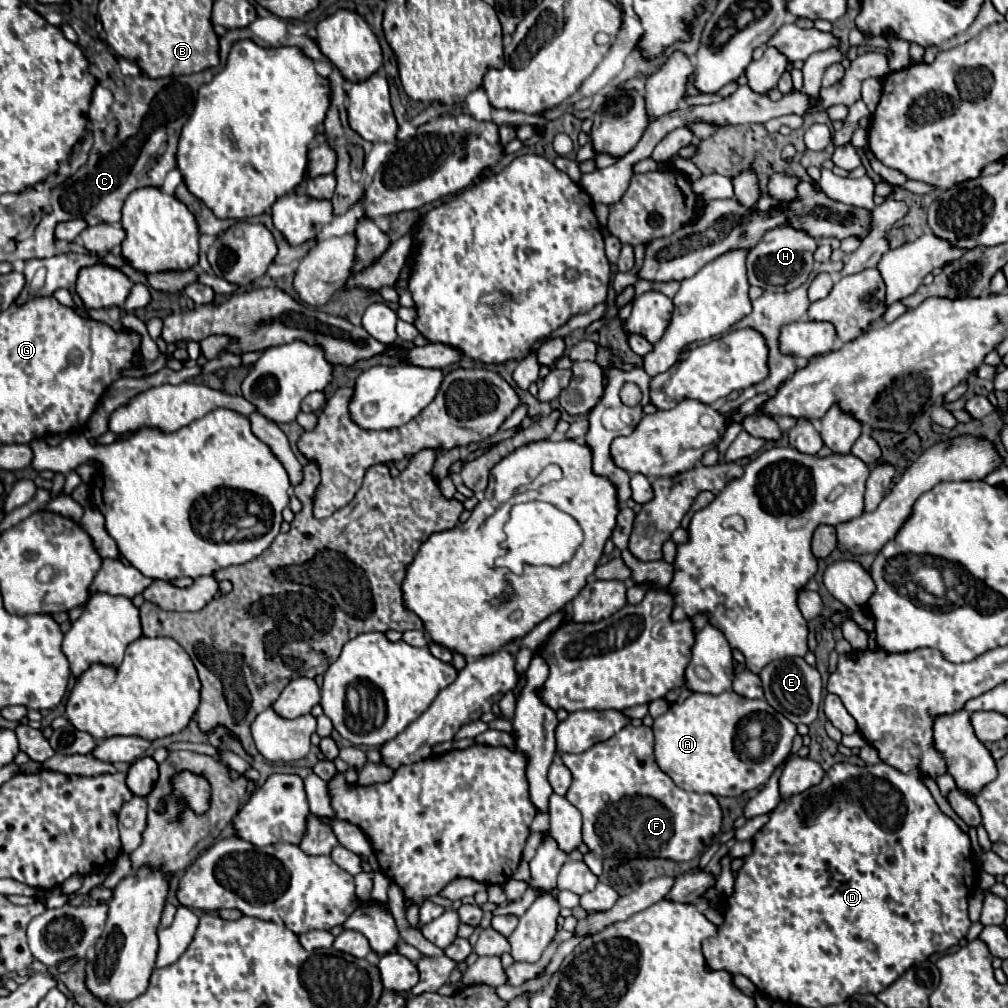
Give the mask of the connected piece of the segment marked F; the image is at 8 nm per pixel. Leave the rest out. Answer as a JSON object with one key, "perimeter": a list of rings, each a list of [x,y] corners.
{"perimeter":[[[626,724],[610,740],[580,754],[560,754],[572,772],[570,804],[582,814],[582,840],[598,858],[666,858],[686,862],[700,856],[720,832],[722,810],[712,794],[684,792],[654,760],[654,736],[646,726]]]}

